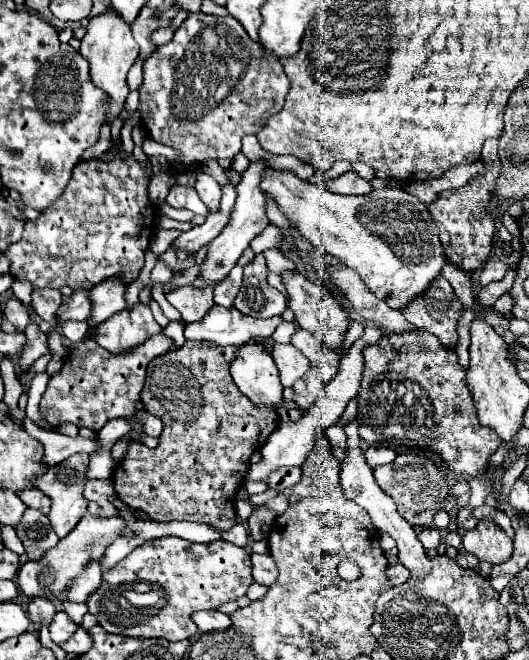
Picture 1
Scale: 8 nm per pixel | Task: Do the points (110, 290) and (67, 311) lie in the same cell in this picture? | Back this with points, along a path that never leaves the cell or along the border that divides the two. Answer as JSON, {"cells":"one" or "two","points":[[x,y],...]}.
{"cells":"two","points":[[87,321],[87,319],[89,319],[89,315],[91,312],[91,300],[89,297],[91,289]]}

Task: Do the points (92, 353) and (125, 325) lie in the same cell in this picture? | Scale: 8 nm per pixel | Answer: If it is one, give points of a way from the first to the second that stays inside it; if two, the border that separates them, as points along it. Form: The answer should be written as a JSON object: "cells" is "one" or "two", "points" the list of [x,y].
{"cells":"two","points":[[94,339],[104,350],[107,350],[110,354],[118,355],[119,353],[129,352],[131,349],[136,348],[136,346],[145,344],[150,338]]}

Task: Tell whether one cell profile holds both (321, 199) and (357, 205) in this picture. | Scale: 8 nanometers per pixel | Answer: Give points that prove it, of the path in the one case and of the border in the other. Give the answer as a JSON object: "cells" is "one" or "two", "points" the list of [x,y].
{"cells":"one","points":[[339,202]]}

